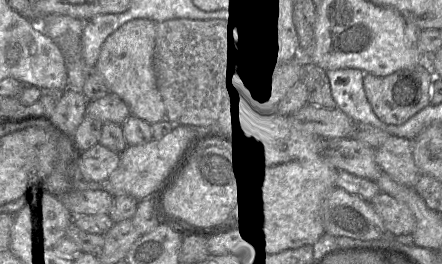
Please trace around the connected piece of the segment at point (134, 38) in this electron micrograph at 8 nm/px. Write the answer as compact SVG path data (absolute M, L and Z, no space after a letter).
M135 19L124 23L103 43L94 69L104 78L108 90L129 107L130 116L154 124L165 120L166 110L153 69L156 23Z

